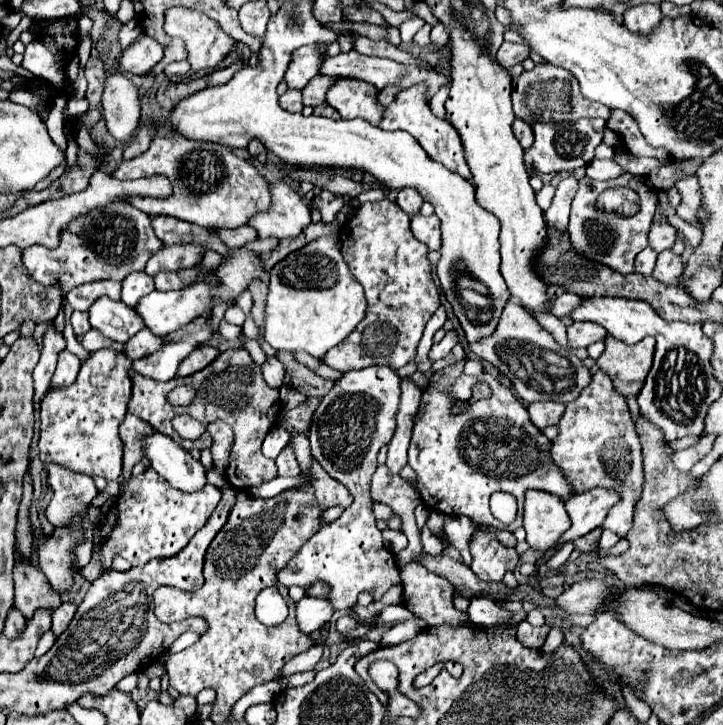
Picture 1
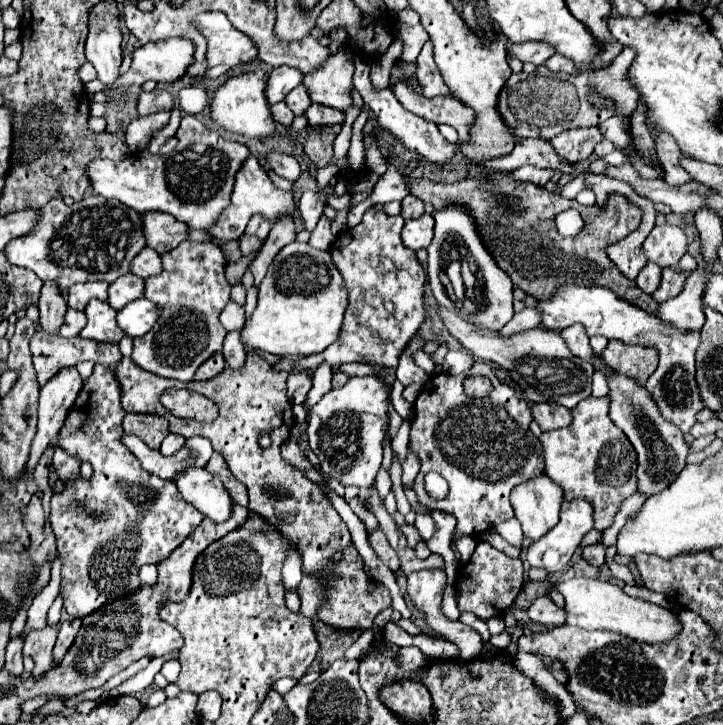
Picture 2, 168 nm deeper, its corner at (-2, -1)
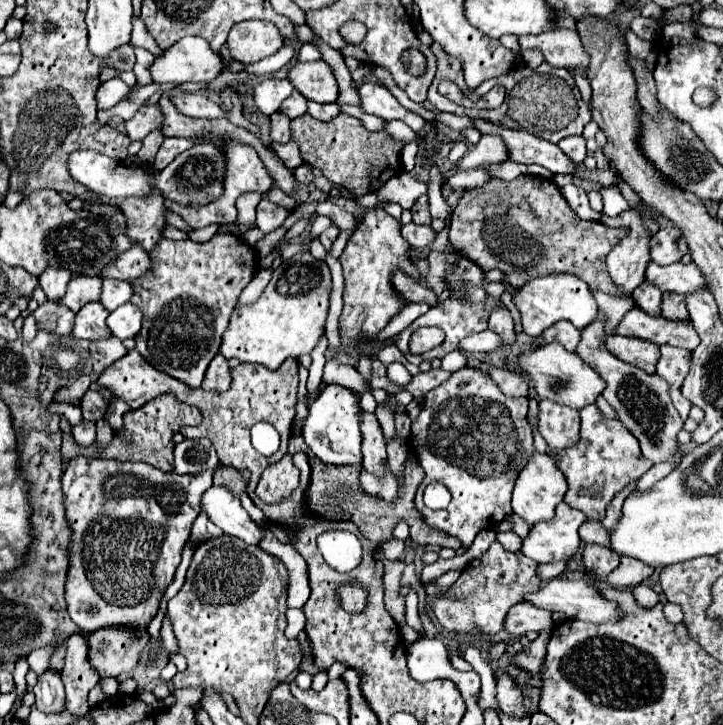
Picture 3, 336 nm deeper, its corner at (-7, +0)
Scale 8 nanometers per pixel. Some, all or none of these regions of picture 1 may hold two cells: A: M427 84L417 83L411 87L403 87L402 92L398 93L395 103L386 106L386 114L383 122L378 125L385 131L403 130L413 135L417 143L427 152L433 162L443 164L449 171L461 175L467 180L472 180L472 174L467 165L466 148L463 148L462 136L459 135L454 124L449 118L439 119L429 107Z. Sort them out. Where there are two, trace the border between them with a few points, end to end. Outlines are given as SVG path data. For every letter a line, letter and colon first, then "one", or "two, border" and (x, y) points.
A: one

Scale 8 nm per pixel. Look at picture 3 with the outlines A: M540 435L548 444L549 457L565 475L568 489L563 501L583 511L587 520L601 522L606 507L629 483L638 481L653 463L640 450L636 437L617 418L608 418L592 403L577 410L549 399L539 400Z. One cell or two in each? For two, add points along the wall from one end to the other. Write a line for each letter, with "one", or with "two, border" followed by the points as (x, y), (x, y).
A: two, border (579, 410), (580, 427), (577, 440), (572, 445), (560, 449), (550, 448)

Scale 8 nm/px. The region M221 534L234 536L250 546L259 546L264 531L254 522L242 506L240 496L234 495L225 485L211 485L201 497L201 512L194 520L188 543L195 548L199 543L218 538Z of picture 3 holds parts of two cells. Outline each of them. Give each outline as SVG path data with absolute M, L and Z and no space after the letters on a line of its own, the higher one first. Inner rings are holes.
M211 485L201 497L201 512L223 531L250 546L259 546L264 531L254 522L242 506L240 496L225 485Z
M200 512L194 520L190 538L187 542L190 543L190 547L195 548L199 543L216 539L221 534L223 534L223 531L219 530L219 527L208 519L206 512Z

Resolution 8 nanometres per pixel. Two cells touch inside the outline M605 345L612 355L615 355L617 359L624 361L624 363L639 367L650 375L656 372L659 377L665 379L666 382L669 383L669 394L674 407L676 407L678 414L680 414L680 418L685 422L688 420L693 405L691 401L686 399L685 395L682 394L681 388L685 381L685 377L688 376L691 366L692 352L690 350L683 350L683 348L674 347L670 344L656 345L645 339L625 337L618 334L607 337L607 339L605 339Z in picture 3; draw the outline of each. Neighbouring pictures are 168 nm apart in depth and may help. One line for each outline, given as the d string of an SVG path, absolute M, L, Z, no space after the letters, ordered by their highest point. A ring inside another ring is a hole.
M618 334L607 337L605 345L612 355L624 363L639 367L650 375L657 371L657 363L661 356L659 345L638 337Z
M670 344L659 345L659 348L661 356L655 372L669 383L669 394L674 407L680 414L680 418L686 422L693 405L682 394L681 388L690 370L692 352Z

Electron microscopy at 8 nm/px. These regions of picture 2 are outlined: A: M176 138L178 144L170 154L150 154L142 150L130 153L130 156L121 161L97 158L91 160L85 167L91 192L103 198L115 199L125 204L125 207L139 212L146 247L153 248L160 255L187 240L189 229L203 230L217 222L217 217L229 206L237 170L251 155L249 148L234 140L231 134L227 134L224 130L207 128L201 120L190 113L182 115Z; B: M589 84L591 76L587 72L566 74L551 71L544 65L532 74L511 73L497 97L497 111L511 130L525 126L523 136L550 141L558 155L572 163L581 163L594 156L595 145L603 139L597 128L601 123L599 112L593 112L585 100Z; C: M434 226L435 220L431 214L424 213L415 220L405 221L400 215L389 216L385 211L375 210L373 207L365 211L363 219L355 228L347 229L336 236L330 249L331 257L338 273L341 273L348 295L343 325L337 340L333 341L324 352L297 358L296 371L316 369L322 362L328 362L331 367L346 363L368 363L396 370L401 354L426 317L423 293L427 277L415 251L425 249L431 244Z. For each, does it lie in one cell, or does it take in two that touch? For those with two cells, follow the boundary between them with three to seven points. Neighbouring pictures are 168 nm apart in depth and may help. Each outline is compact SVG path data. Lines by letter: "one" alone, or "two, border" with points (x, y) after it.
A: two, border (140, 214), (152, 210), (165, 211), (190, 228)
B: two, border (596, 127), (592, 125), (565, 129), (549, 140)
C: two, border (405, 221), (400, 232), (400, 240), (414, 251)

